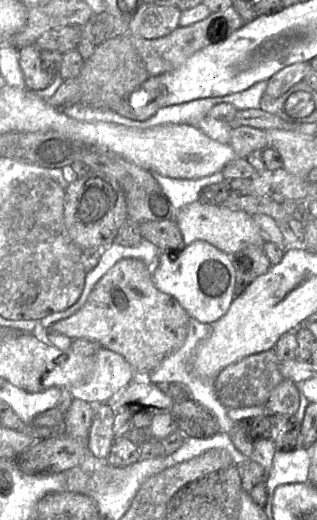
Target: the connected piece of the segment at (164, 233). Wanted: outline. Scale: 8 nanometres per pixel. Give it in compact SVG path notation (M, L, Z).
M174 219L143 222L139 224L139 229L142 239L153 243L161 253L178 256L186 246Z

